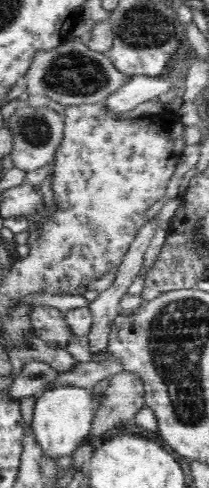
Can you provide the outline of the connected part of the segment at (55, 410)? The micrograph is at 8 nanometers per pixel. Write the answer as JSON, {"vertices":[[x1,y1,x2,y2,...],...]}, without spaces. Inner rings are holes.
{"vertices":[[57,387,37,397,32,419,32,432,38,449,46,459,61,459,73,455,85,442,96,412,92,391,80,387]]}

